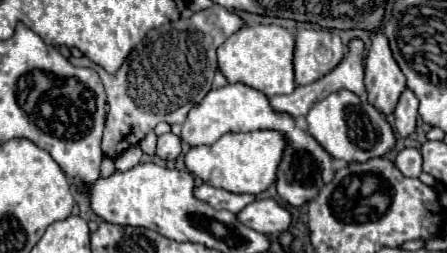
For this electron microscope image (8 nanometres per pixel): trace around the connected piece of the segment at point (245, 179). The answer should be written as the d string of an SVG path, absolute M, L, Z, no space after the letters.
M278 131L228 133L212 145L190 147L190 151L184 155L184 165L194 177L200 177L204 183L216 189L258 195L274 183L274 173L278 169L278 161L282 159L284 147L286 139Z

